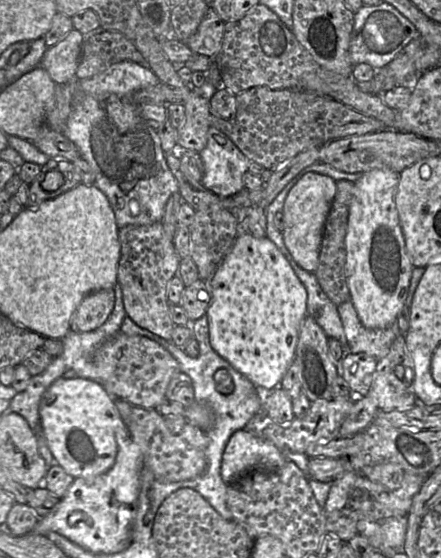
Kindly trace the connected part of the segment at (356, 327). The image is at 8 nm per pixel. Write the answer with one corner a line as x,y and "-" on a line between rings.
351,299
337,306
337,309
352,354
366,353
379,361
389,353
392,343
401,334
398,323
381,329
366,328

